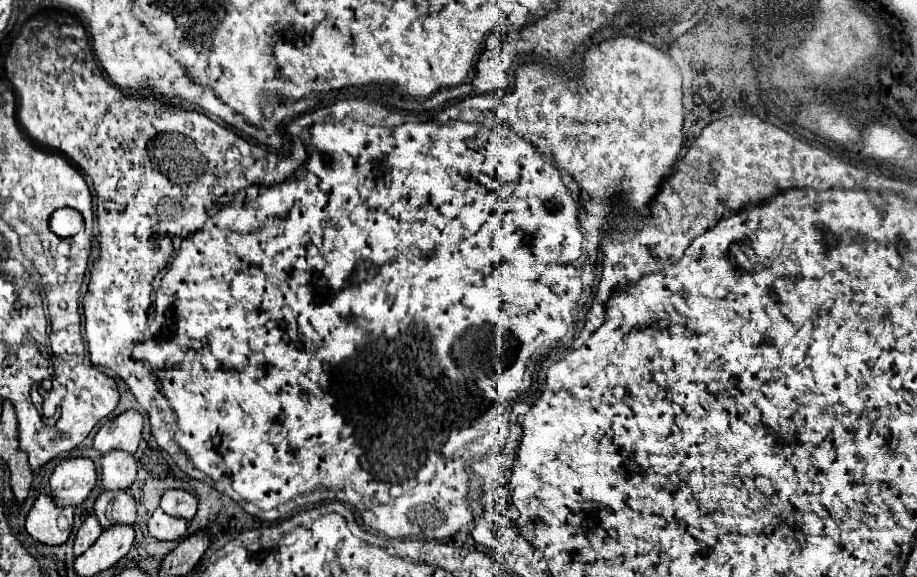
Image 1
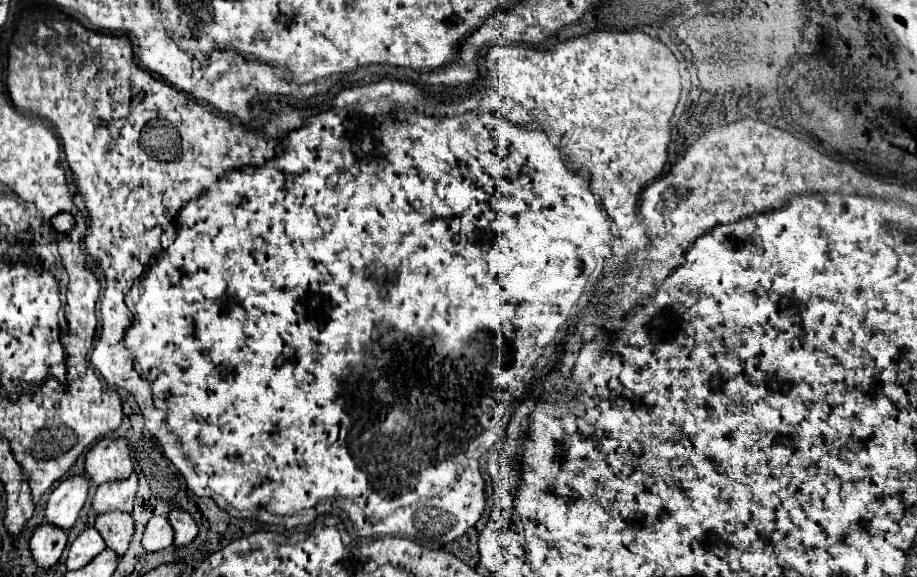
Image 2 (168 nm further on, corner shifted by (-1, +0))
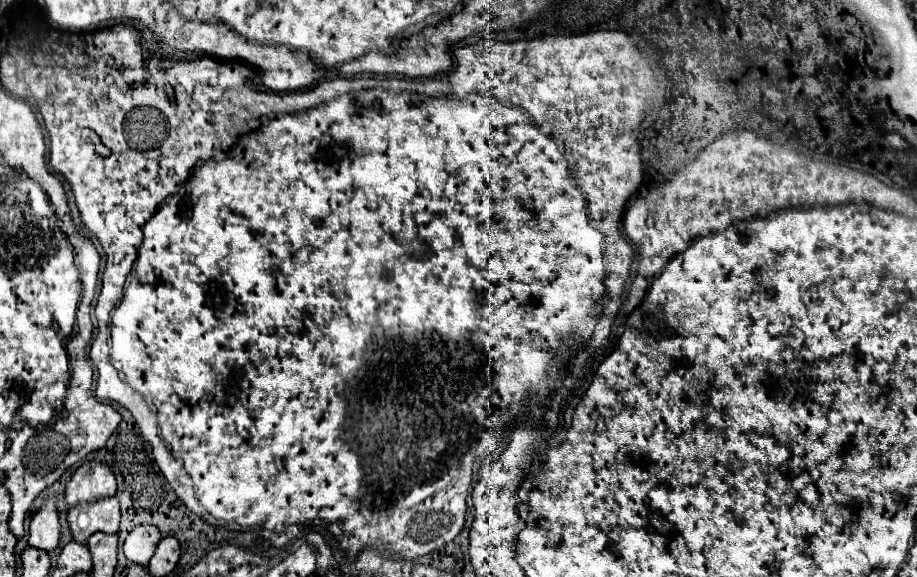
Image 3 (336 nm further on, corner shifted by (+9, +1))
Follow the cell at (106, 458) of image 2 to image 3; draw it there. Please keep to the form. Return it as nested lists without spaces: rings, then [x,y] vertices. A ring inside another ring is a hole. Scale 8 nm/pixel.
[[[82,464],[66,484],[64,500],[68,510],[80,502],[98,502],[116,494],[116,478],[106,464]]]

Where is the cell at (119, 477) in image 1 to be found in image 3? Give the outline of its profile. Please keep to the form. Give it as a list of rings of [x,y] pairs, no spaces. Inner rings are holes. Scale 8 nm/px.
[[[106,498],[94,504],[78,504],[68,512],[68,526],[76,542],[86,542],[92,534],[116,534],[120,524],[120,504],[116,498]]]

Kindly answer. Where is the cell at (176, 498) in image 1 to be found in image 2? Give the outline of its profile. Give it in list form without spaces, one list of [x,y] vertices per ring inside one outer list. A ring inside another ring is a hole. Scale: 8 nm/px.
[[[174,509],[174,511],[170,511],[168,519],[170,519],[170,523],[174,527],[174,533],[176,533],[174,535],[174,539],[176,539],[174,545],[186,545],[198,535],[198,527],[196,527],[196,523],[194,523],[194,519],[188,511]]]

